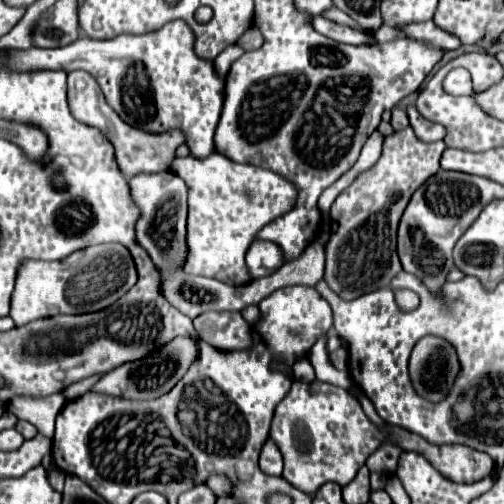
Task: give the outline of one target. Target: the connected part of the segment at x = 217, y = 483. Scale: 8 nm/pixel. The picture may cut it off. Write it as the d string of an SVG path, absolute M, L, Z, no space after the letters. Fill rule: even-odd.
M210 476L210 480L206 484L208 484L208 488L212 488L212 492L216 496L230 496L230 492L232 492L232 484L230 484L230 480L226 480L226 476Z

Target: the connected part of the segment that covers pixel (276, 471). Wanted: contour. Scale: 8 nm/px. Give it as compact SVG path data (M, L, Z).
M266 440L262 452L260 452L260 470L272 476L280 476L282 474L282 454L276 446L274 440Z

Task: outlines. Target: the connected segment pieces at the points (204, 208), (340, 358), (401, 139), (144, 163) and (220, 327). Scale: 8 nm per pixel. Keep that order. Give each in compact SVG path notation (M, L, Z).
M214 154L214 174L186 174L188 184L188 218L186 272L216 278L230 286L250 282L244 262L248 246L262 226L282 216L294 206L294 186L264 168L236 164L222 154Z
M341 347L340 349L329 354L332 365L338 370L346 370L349 360L347 349Z
M412 128L396 132L384 140L380 160L362 172L332 204L330 240L326 242L324 282L342 300L354 300L362 294L390 286L390 280L402 270L396 254L396 230L412 194L438 172L440 156L446 144L418 142Z
M74 70L68 74L68 104L70 104L72 116L76 116L80 122L84 122L88 126L100 128L106 134L106 138L114 144L118 166L126 178L132 178L138 172L168 170L174 160L176 148L186 142L186 136L182 130L180 132L166 130L162 134L150 134L150 132L142 132L140 128L130 128L130 124L126 124L104 100L98 82L94 82L94 78L84 70Z
M204 312L194 318L200 340L220 350L246 350L252 346L252 328L238 312Z

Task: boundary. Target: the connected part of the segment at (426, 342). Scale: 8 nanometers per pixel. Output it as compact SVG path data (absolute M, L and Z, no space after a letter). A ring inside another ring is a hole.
M422 338L410 356L410 378L414 390L430 400L440 402L452 388L460 362L456 350L442 338Z

